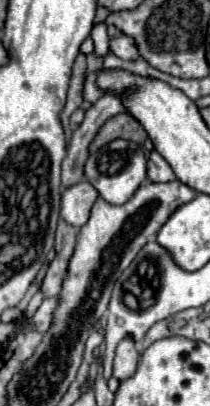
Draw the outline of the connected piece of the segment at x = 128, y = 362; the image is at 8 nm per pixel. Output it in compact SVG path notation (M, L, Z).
M124 338L118 348L116 348L116 358L114 358L114 376L118 380L130 378L136 372L136 364L138 364L138 352L136 346L130 338Z

